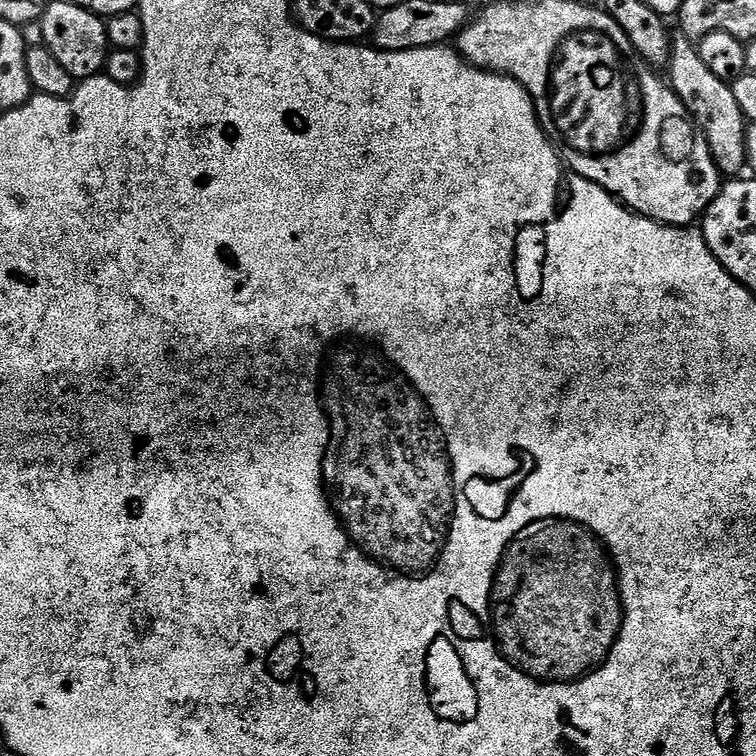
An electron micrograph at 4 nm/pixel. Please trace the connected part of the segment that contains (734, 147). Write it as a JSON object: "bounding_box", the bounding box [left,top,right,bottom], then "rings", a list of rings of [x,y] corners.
{"bounding_box":[666,34,746,174],"rings":[[[679,34],[672,36],[672,56],[666,65],[667,72],[670,87],[694,117],[697,129],[703,131],[716,167],[724,174],[743,173],[746,168],[746,121],[738,106],[738,98],[734,98],[732,93],[731,83],[718,78],[718,74],[714,74],[714,70],[702,62],[699,47]]]}

